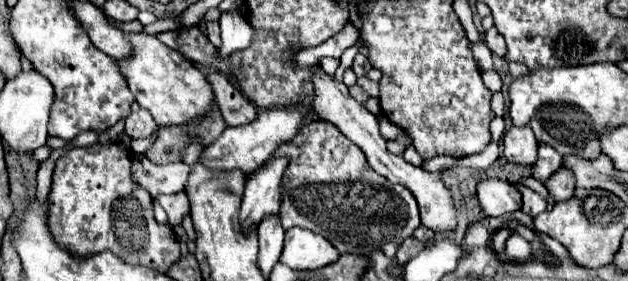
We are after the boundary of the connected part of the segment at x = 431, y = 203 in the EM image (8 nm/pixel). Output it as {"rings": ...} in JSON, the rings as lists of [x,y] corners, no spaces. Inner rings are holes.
{"rings":[[[321,68],[317,70],[315,76],[315,102],[313,102],[313,112],[321,118],[327,120],[331,124],[335,124],[351,142],[355,142],[367,156],[369,166],[379,172],[381,176],[385,176],[389,182],[393,184],[401,184],[405,188],[409,188],[413,192],[413,196],[419,202],[419,210],[421,210],[421,224],[425,228],[431,228],[433,232],[449,232],[455,230],[457,226],[457,218],[455,218],[455,208],[453,208],[453,200],[451,200],[451,192],[445,188],[445,184],[441,182],[437,172],[427,172],[423,168],[417,168],[409,162],[403,160],[403,156],[393,156],[387,150],[387,142],[379,132],[379,120],[375,114],[371,114],[361,102],[357,102],[355,98],[351,98],[349,90],[345,84],[335,82],[333,76],[325,74]]]}

